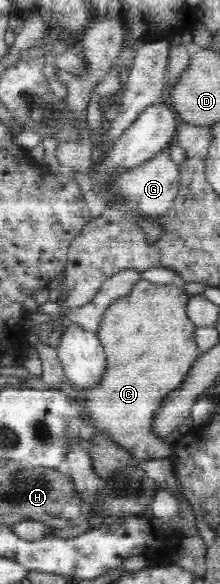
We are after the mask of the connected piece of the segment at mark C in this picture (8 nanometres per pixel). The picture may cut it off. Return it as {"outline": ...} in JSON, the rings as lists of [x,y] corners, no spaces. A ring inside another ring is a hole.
{"outline":[[[141,279],[133,285],[129,294],[120,296],[105,310],[99,326],[97,335],[104,348],[107,366],[101,378],[103,382],[99,382],[97,388],[86,389],[86,399],[80,406],[89,411],[87,418],[89,428],[92,431],[107,433],[117,445],[127,449],[136,463],[154,458],[168,458],[173,452],[171,443],[157,438],[152,431],[152,418],[167,395],[183,384],[191,366],[202,354],[197,348],[195,339],[196,326],[186,313],[189,298],[190,295],[185,293],[179,281],[155,284]]]}

